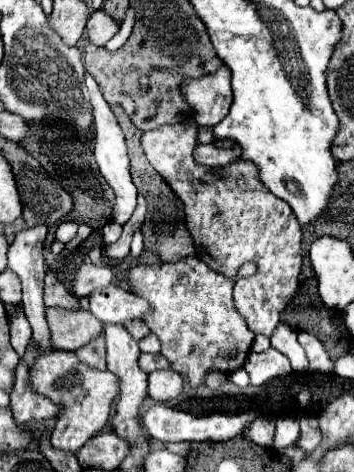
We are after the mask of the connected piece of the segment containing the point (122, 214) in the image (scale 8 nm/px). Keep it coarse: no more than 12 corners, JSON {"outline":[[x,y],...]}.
{"outline":[[85,76],[93,106],[95,152],[101,174],[115,190],[113,220],[133,214],[123,136],[97,82]]}

